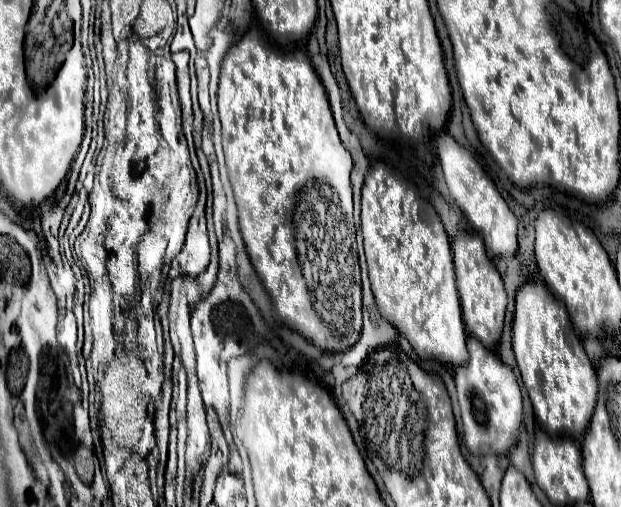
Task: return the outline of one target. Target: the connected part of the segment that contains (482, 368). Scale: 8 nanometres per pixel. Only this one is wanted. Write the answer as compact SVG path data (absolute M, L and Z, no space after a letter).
M473 335L467 337L469 361L455 367L457 397L461 407L461 419L465 427L465 443L471 453L507 453L517 439L523 419L523 397L517 385L517 377L509 365L501 361L495 351L489 351Z

